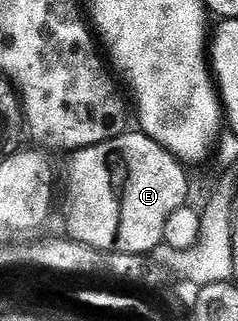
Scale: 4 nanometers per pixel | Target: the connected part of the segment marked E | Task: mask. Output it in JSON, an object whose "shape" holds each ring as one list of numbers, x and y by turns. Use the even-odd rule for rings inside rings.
{"shape":[[126,131,110,141,76,150,72,157,67,183,67,190,74,196,70,205,69,225,77,238,92,245,116,245,130,255,149,253,157,244,160,246,164,242,167,219,171,219,174,211,186,208,185,200,191,180,190,174,185,174,186,166,178,158,140,131]]}

